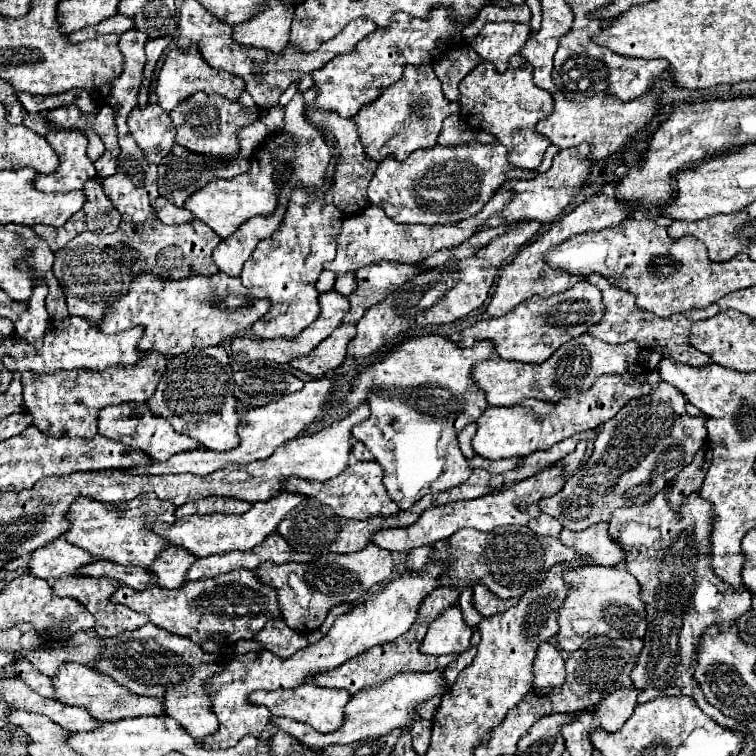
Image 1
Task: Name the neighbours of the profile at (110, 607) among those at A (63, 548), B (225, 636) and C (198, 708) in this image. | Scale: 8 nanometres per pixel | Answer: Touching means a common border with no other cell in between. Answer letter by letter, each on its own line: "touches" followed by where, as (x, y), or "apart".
A: touches (64, 577)
B: touches (128, 606)
C: touches (127, 631)

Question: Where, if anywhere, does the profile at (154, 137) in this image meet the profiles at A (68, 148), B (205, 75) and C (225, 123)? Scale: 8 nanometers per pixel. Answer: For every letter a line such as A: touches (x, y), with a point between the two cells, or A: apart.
A: apart
B: touches (163, 108)
C: touches (174, 126)

